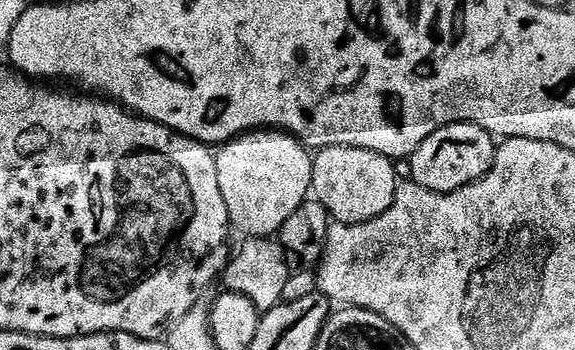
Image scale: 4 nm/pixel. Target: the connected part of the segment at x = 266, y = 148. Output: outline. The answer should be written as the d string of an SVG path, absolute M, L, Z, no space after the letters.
M248 132L240 134L239 137L231 139L222 147L223 151L215 154L215 163L217 164L217 180L221 184L221 196L225 196L225 208L229 208L229 216L231 217L231 225L236 231L239 230L243 236L247 238L270 238L278 235L279 229L285 224L285 220L289 220L289 216L293 216L293 212L297 212L297 208L301 208L301 204L308 201L309 195L312 193L311 177L313 176L313 154L308 147L304 146L297 138L292 138L286 132Z

